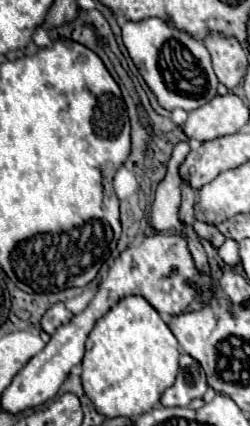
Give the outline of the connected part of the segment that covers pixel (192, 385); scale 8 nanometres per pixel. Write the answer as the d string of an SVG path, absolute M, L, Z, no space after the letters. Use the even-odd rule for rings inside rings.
M182 353L180 357L180 373L176 377L176 383L164 391L162 405L166 407L186 407L194 397L204 397L208 385L204 369L196 359Z

